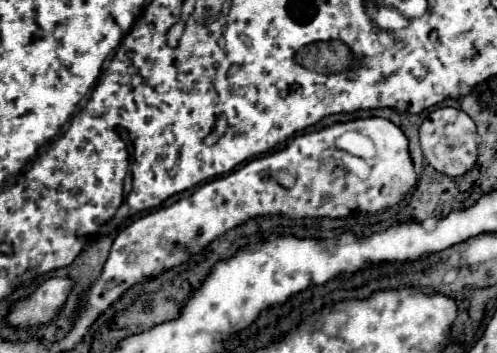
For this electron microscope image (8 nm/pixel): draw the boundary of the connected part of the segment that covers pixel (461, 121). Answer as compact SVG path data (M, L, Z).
M454 107L434 109L420 125L420 143L428 165L442 175L460 177L472 171L472 167L476 165L476 159L478 159L476 123L460 109L454 109Z

